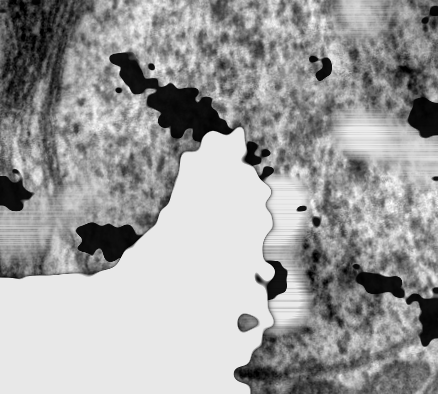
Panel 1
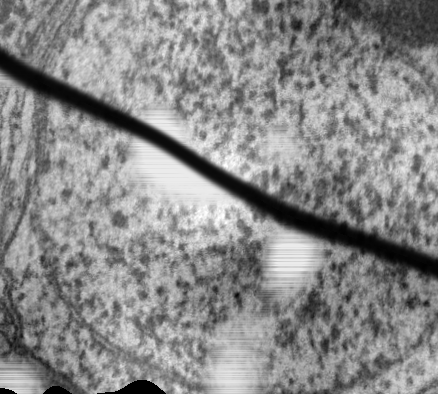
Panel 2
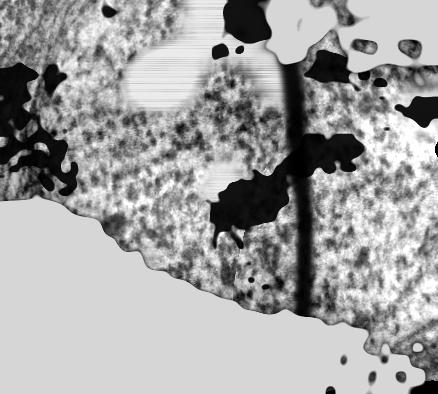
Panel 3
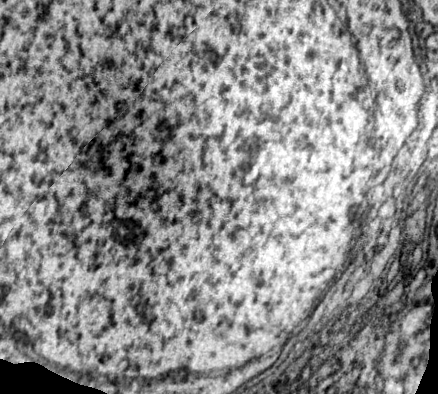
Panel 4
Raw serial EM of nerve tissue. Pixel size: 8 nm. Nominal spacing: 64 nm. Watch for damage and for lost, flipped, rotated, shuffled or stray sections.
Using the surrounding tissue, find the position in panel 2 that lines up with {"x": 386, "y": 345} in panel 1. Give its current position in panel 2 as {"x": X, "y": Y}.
{"x": 335, "y": 384}

